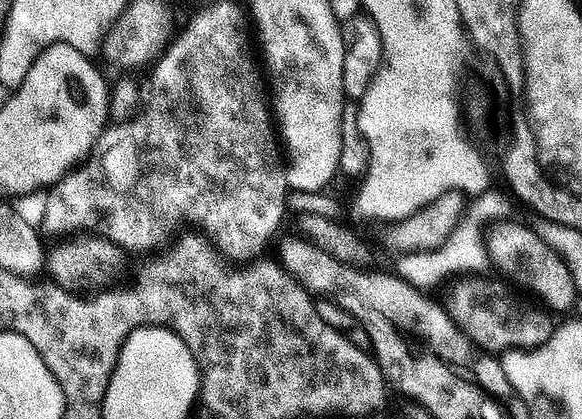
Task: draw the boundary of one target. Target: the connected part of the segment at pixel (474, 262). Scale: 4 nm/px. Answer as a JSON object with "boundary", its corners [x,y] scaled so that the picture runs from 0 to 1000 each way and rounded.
{"boundary":[[[852,446],[838,449],[833,461],[814,468],[804,482],[802,506],[792,516],[792,530],[785,535],[782,551],[775,551],[775,561],[761,582],[732,604],[691,611],[680,625],[680,649],[687,654],[696,642],[710,642],[710,652],[703,652],[696,668],[718,685],[737,685],[730,680],[747,680],[758,668],[763,673],[780,656],[813,656],[832,644],[826,640],[840,632],[840,604],[833,594],[830,549],[852,530],[869,525],[880,511],[875,508],[880,499],[880,484]]]}

